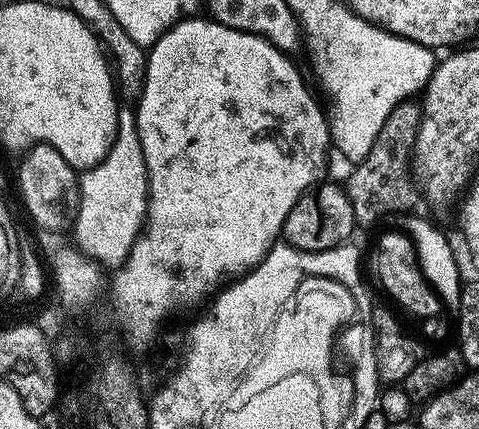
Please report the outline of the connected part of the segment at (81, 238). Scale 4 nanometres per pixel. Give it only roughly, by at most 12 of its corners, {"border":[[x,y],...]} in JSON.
{"border":[[133,108],[79,176],[75,246],[115,268],[148,210]]}

